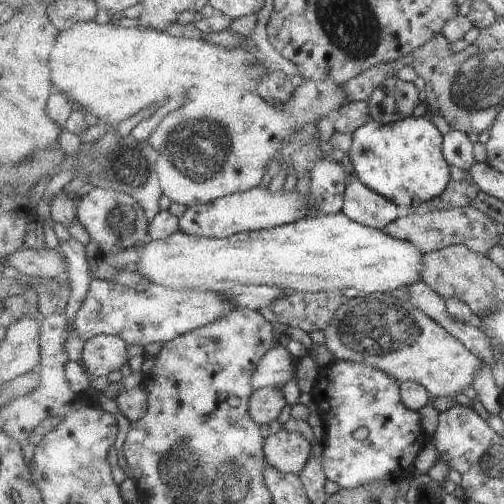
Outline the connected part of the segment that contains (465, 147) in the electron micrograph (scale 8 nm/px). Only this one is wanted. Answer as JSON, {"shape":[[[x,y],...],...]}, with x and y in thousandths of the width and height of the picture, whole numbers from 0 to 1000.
{"shape":[[[899,256],[881,266],[879,306],[895,329],[931,341],[946,321],[938,313],[938,284],[927,264]]]}

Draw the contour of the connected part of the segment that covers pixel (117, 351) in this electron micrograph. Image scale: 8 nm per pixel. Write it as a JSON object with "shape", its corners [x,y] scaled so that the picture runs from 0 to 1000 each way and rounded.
{"shape":[[[196,665],[169,677],[163,722],[171,734],[192,746],[216,746],[228,734],[240,734],[256,710],[256,685],[244,669]]]}

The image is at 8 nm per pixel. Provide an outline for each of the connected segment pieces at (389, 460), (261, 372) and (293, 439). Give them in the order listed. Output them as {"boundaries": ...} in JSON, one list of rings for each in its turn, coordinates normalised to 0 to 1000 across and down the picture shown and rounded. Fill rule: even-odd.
{"boundaries":[[[[665,716],[663,722],[635,732],[617,780],[633,804],[633,823],[645,843],[645,897],[641,897],[637,921],[649,948],[667,956],[677,970],[712,968],[724,960],[756,956],[764,948],[780,948],[792,956],[817,938],[819,913],[839,893],[845,867],[831,815],[812,813],[800,802],[796,764],[794,754],[784,754],[772,742],[710,716]],[[716,847],[732,853],[730,867],[720,875],[704,869],[704,855]]],[[[563,679],[546,685],[506,726],[502,742],[502,770],[506,776],[522,770],[554,770],[562,774],[569,758],[581,754],[589,734],[587,712]]],[[[558,849],[552,859],[526,869],[524,897],[528,899],[534,925],[550,929],[554,937],[583,942],[595,942],[621,911],[617,875],[603,861],[577,859],[565,849]]]]}

